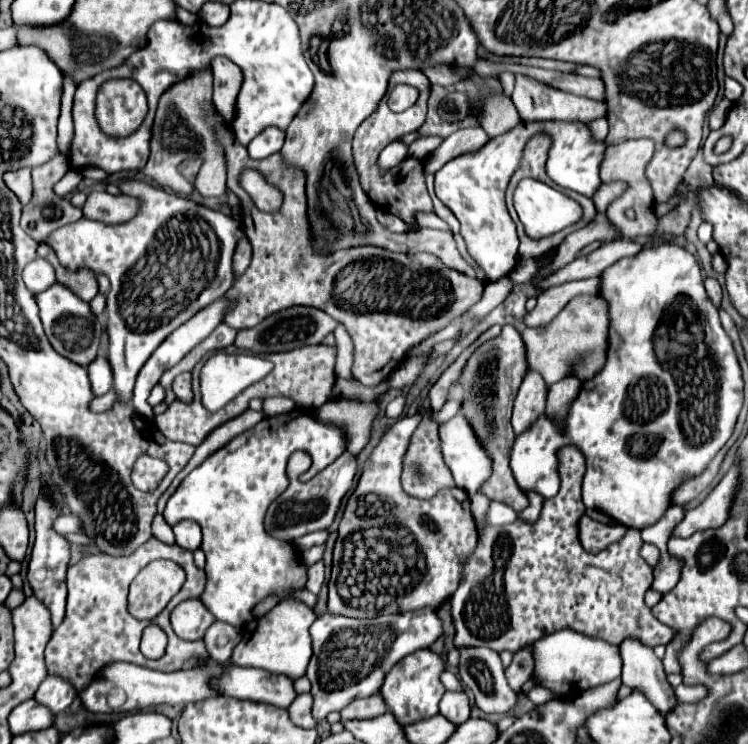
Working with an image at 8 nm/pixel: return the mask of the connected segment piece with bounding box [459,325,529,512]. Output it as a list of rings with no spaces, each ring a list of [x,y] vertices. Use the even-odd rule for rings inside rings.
[[[505,325],[497,338],[487,340],[471,354],[459,378],[459,386],[463,388],[461,414],[465,418],[481,416],[481,426],[477,426],[477,430],[473,432],[477,434],[479,442],[487,448],[489,458],[493,458],[493,474],[489,482],[481,486],[479,492],[483,492],[489,500],[497,500],[497,502],[511,506],[515,512],[521,512],[529,506],[529,500],[519,490],[513,478],[513,472],[509,468],[509,454],[515,442],[515,434],[511,428],[511,410],[513,410],[513,400],[515,400],[515,394],[521,386],[525,372],[527,372],[525,344],[521,340],[521,334],[513,326]]]

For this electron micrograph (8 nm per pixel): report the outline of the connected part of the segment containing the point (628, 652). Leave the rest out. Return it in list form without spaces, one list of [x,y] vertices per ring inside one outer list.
[[[625,638],[625,642],[619,644],[619,652],[623,660],[623,684],[641,688],[653,706],[657,706],[657,710],[665,716],[677,700],[673,696],[673,688],[665,680],[663,664],[653,654],[653,648],[637,642],[637,638]]]

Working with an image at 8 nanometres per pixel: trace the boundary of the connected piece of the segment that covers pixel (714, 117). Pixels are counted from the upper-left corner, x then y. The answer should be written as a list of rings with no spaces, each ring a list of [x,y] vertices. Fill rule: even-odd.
[[[723,98],[723,100],[711,110],[711,114],[709,114],[709,130],[717,130],[717,128],[723,126],[729,108],[731,108],[731,100]]]

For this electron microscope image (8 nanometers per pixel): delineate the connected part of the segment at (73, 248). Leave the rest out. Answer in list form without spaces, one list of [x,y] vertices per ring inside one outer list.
[[[125,180],[119,184],[119,190],[125,196],[133,196],[139,200],[139,210],[135,218],[129,222],[109,226],[105,222],[81,218],[69,226],[61,226],[55,230],[45,244],[49,244],[61,266],[75,272],[81,268],[93,270],[95,274],[105,274],[111,282],[111,290],[107,294],[107,360],[113,372],[113,390],[117,394],[117,402],[129,402],[133,398],[133,386],[137,372],[153,354],[153,350],[181,324],[185,324],[199,310],[221,298],[235,282],[235,274],[231,268],[231,256],[235,252],[235,244],[243,236],[241,224],[217,210],[197,204],[191,198],[183,198],[177,194],[167,194],[163,188],[155,188],[141,180]]]

